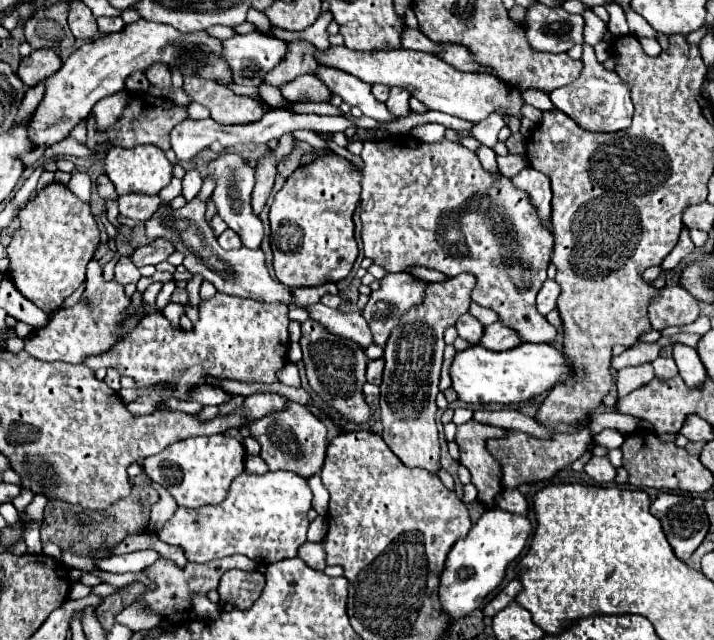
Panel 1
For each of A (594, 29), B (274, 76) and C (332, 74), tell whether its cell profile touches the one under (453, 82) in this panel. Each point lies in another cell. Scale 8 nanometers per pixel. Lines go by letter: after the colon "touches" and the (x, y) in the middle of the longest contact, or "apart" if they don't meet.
A: apart
B: touches (315, 57)
C: touches (347, 72)

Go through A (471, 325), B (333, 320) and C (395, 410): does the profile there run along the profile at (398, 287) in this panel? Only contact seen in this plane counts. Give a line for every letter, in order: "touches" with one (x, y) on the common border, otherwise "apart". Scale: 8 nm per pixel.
A: apart
B: touches (368, 326)
C: touches (402, 314)

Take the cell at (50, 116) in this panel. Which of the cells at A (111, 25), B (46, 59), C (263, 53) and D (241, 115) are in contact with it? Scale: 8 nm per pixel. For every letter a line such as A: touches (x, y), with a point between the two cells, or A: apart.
A: touches (115, 32)
B: touches (55, 72)
C: touches (224, 61)
D: touches (206, 78)

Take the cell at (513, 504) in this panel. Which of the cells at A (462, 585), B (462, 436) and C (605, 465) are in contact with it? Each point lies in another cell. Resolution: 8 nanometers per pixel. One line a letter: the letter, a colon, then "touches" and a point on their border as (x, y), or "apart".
A: touches (510, 512)
B: touches (497, 496)
C: apart

